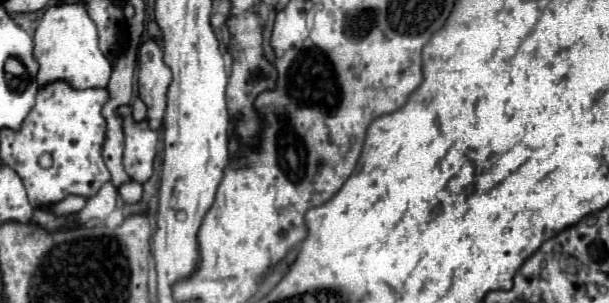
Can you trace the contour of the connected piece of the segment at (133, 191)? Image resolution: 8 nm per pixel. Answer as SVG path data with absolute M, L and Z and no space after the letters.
M125 182L125 184L119 188L119 194L121 194L123 202L127 202L127 204L135 204L135 202L141 200L143 188L141 188L137 182Z

